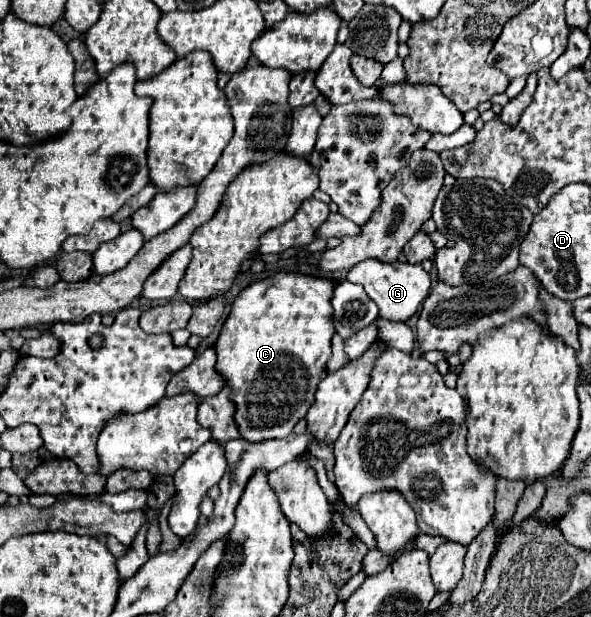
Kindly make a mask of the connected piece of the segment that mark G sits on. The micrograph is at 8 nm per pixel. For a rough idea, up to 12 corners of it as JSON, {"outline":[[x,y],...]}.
{"outline":[[361,261],[361,283],[379,317],[407,323],[429,295],[421,265]]}

